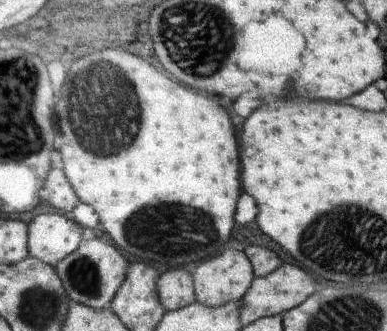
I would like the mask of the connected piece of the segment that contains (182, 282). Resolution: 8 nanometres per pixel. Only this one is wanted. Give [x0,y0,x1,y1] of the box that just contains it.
[157,269,197,311]

